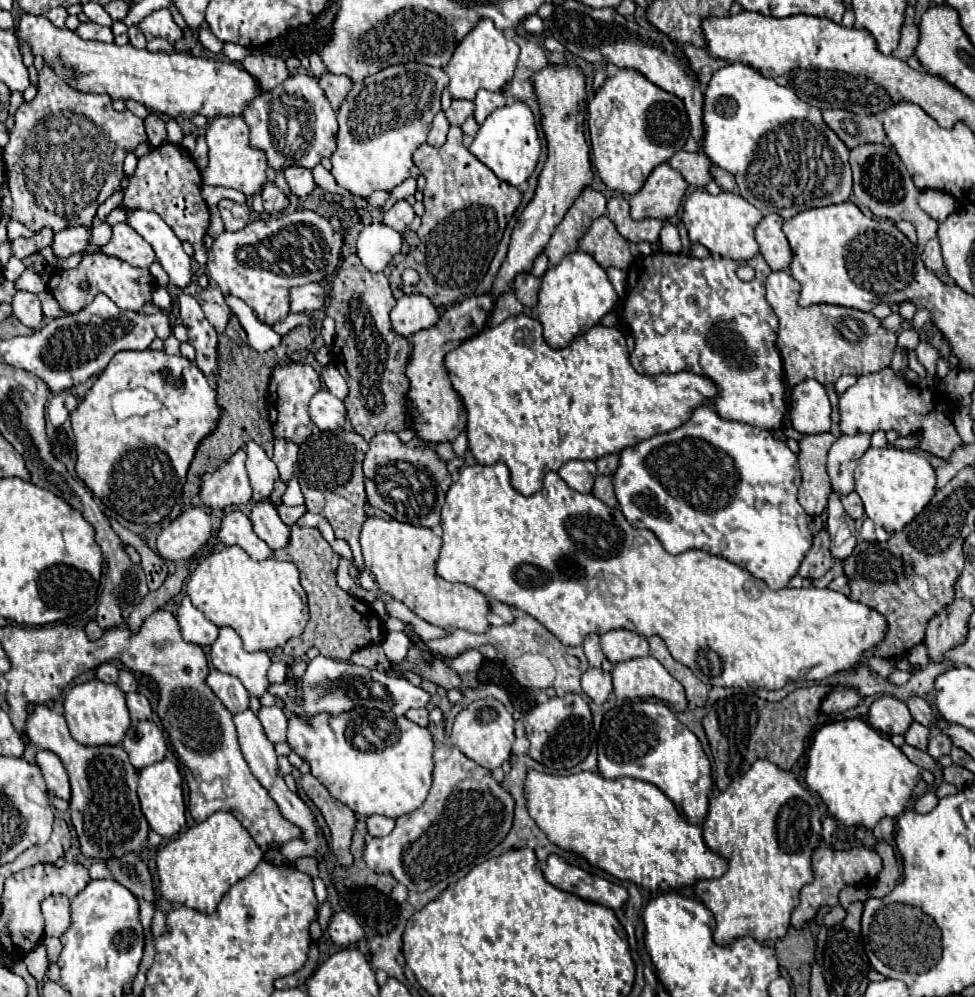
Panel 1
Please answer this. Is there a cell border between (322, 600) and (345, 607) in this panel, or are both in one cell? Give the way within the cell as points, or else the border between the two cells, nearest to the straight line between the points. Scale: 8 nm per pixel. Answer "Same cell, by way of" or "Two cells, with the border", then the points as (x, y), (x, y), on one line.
Same cell, by way of (344, 608)

